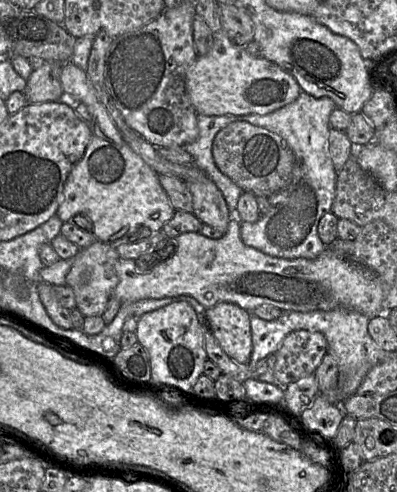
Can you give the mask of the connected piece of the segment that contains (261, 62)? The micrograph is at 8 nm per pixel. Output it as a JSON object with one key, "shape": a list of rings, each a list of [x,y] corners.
{"shape":[[[222,29],[213,35],[213,45],[210,51],[204,56],[197,56],[193,65],[188,69],[185,84],[195,111],[205,116],[266,115],[294,102],[301,93],[301,88],[292,75],[264,57],[253,58],[244,47],[233,45]]]}

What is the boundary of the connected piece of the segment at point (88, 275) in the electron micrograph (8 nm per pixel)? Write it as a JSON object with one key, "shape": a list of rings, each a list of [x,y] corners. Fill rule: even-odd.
{"shape":[[[96,240],[89,247],[81,249],[73,259],[74,261],[67,274],[65,285],[72,288],[76,307],[86,317],[102,316],[114,288],[119,283],[119,278],[115,272],[115,264],[120,259],[120,256],[116,247]]]}

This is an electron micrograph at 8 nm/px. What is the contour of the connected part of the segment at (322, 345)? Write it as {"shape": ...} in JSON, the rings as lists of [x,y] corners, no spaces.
{"shape":[[[297,330],[289,333],[274,353],[274,377],[279,387],[287,387],[315,373],[327,351],[328,343],[321,332]]]}

